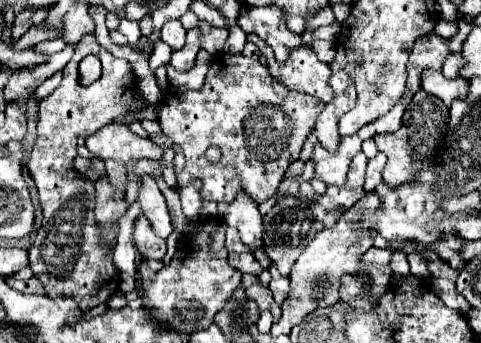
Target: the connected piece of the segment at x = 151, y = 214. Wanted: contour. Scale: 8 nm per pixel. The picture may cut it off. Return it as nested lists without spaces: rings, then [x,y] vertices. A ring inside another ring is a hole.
[[[140,177],[140,181],[142,181],[142,189],[138,193],[138,201],[140,201],[142,213],[150,219],[150,225],[156,231],[156,235],[162,239],[168,239],[172,233],[172,223],[170,223],[164,195],[160,193],[158,183],[152,177]]]

